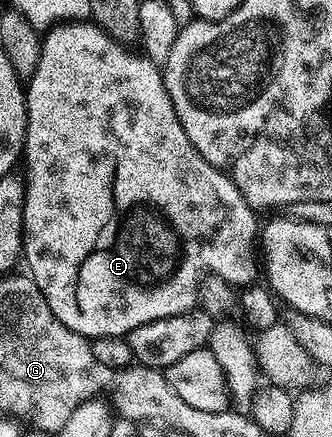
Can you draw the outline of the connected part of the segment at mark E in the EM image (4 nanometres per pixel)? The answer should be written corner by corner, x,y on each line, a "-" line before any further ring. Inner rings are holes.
87,21
60,23
46,32
41,47
41,59
37,71
26,82
27,95
27,143
25,146
25,191
24,233
22,260
26,263
26,272
32,281
37,283
41,295
45,295
45,303
49,303
49,311
57,315
69,331
77,331
82,337
126,337
133,327
141,327
145,323
153,323
157,319
165,319
173,315
188,313
196,308
198,285
204,276
203,249
212,241
215,245
227,245
223,249
223,266
217,273
235,287
246,287
260,276
261,265
257,260
257,238
261,233
260,222
255,222
256,210
241,196
237,187
227,174
213,167
189,143
189,135
185,135
185,127
181,127
181,119
177,119
177,111
173,111
173,99
169,99
167,88
163,82
160,66
155,65
145,55
137,57
128,46
119,42
-
199,221
211,221
211,237
203,233
203,225

